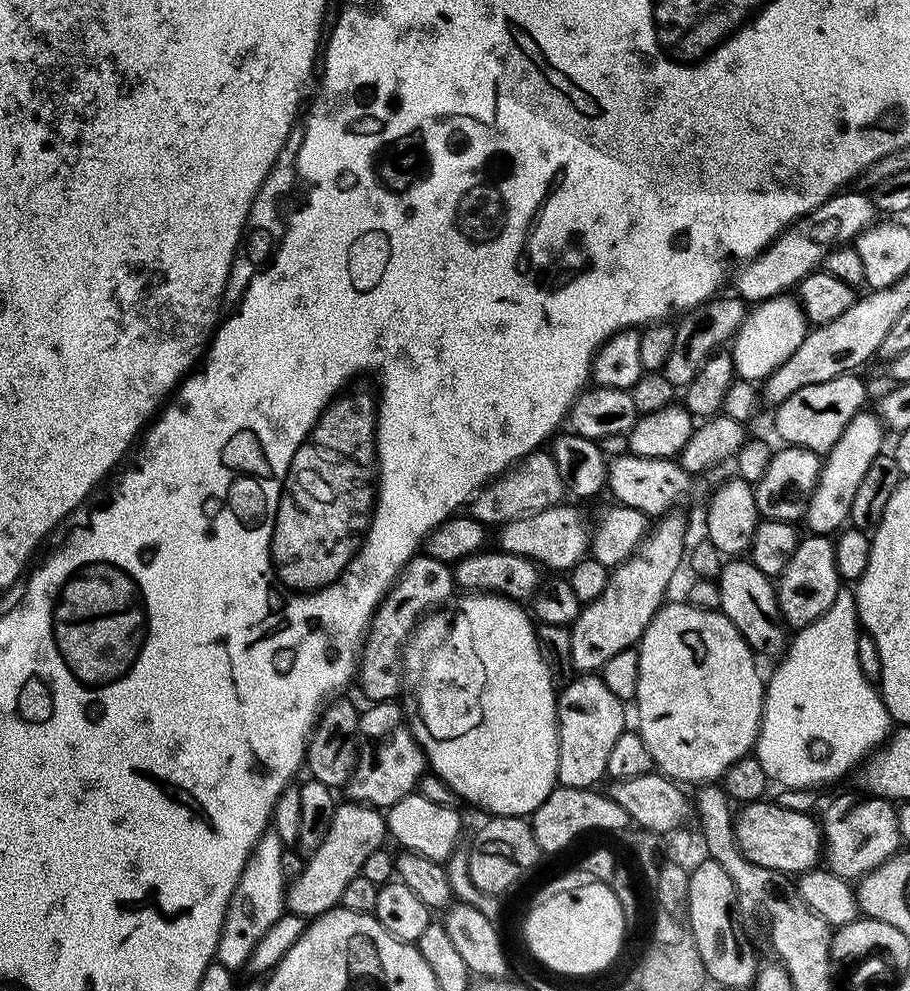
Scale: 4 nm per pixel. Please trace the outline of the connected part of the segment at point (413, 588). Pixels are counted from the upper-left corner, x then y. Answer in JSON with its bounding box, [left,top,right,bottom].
[358,554,455,702]

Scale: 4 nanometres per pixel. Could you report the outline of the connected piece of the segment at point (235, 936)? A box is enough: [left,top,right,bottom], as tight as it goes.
[216,829,286,972]

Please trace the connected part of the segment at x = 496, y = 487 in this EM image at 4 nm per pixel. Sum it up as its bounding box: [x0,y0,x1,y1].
[468,450,565,526]

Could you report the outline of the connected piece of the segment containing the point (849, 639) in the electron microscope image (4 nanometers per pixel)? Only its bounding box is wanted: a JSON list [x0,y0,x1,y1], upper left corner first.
[754,587,894,789]

